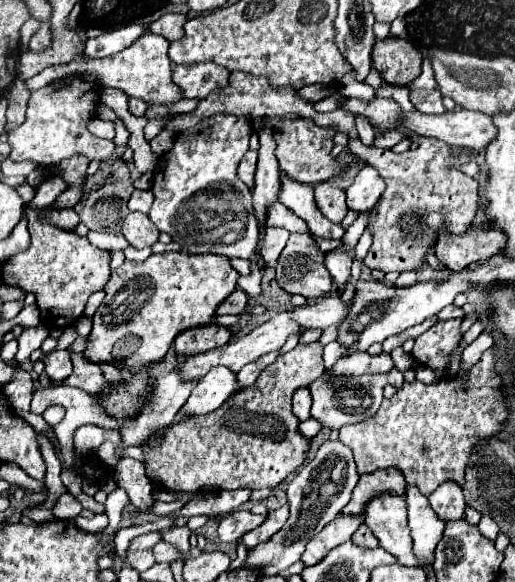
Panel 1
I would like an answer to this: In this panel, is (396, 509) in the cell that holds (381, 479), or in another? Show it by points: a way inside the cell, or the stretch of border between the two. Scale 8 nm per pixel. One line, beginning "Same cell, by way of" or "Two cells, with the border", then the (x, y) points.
Two cells, with the border (364, 517), (364, 510), (366, 509), (367, 501), (371, 501), (373, 497), (379, 496), (381, 495), (381, 493), (394, 493), (395, 495), (405, 495)

